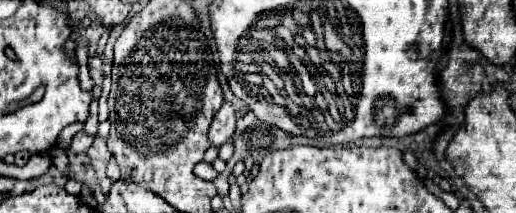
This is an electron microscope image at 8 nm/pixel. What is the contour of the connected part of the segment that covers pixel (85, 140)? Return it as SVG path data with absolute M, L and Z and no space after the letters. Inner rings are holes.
M77 132L67 148L67 152L85 152L93 142L93 136L87 136L85 132Z

